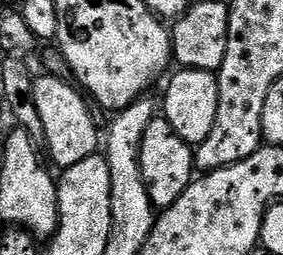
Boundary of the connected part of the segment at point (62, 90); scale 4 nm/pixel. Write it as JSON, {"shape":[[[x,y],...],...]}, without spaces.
{"shape":[[[49,76],[35,77],[36,112],[40,112],[40,120],[44,124],[46,146],[48,151],[50,150],[51,159],[49,158],[49,161],[51,163],[54,161],[58,168],[80,164],[80,160],[92,156],[99,149],[100,130],[98,134],[98,126],[94,123],[94,118],[90,115],[85,101],[87,102],[87,99],[75,87],[66,84],[64,80]]]}

